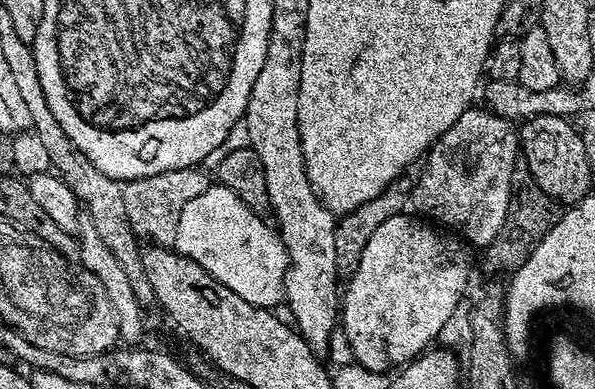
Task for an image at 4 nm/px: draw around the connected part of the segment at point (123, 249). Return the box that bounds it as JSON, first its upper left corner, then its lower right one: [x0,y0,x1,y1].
[27,92,155,303]

